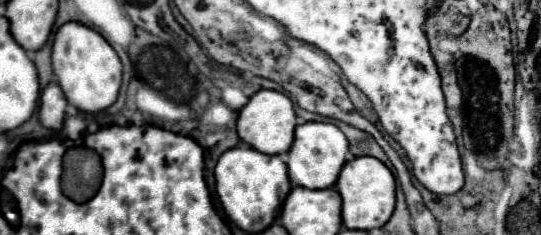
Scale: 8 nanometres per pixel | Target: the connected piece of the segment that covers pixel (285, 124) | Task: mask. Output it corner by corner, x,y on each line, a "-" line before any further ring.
271,89
257,91
247,101
247,105
239,111
239,117
237,117
237,133
239,133
241,141
245,141
249,147
253,147
265,155
287,153
293,143
295,125
297,125
297,117
295,117
291,99
287,95
283,95
279,91
271,91

